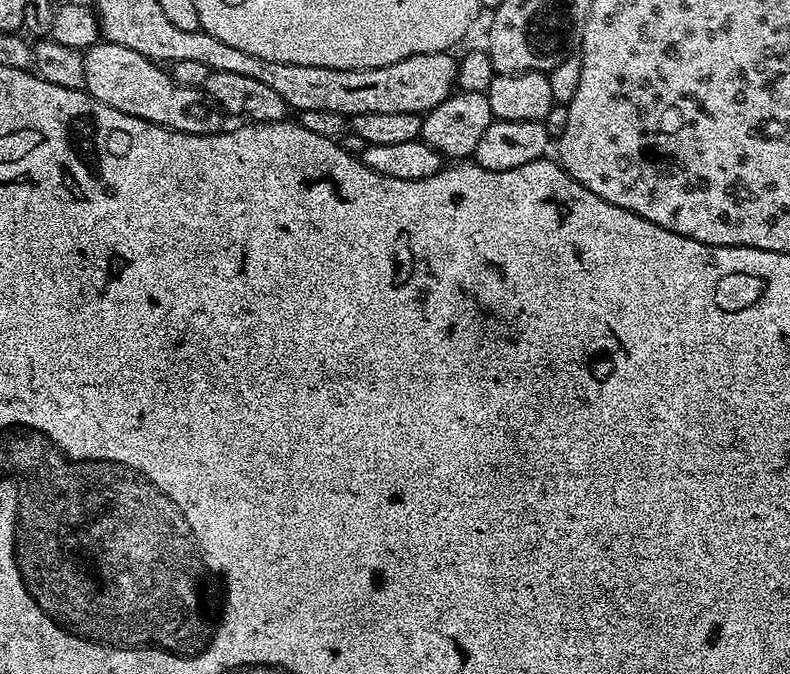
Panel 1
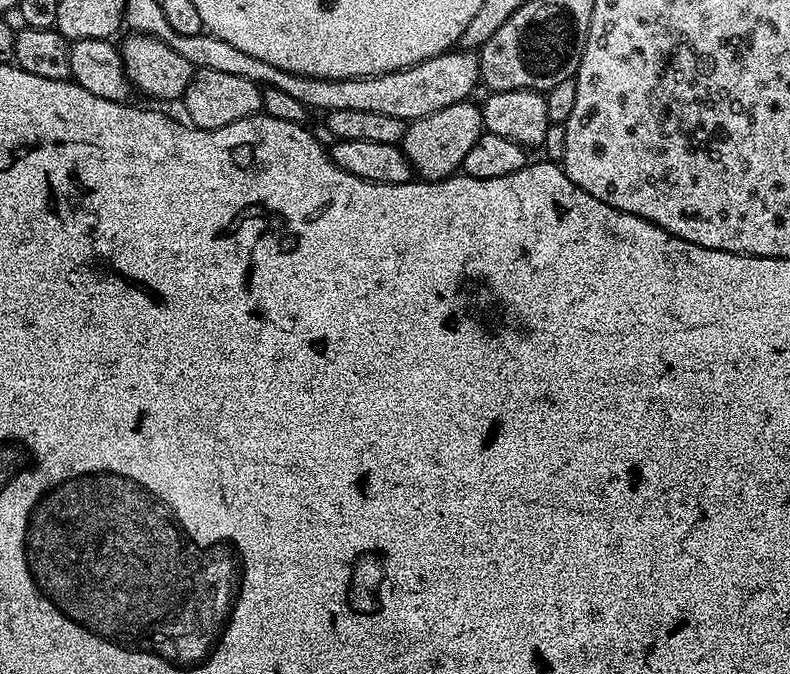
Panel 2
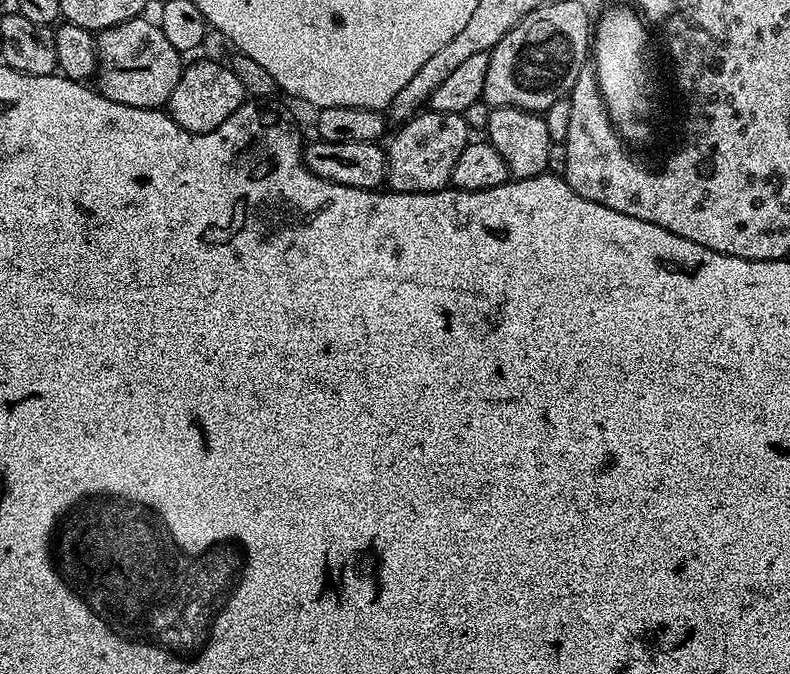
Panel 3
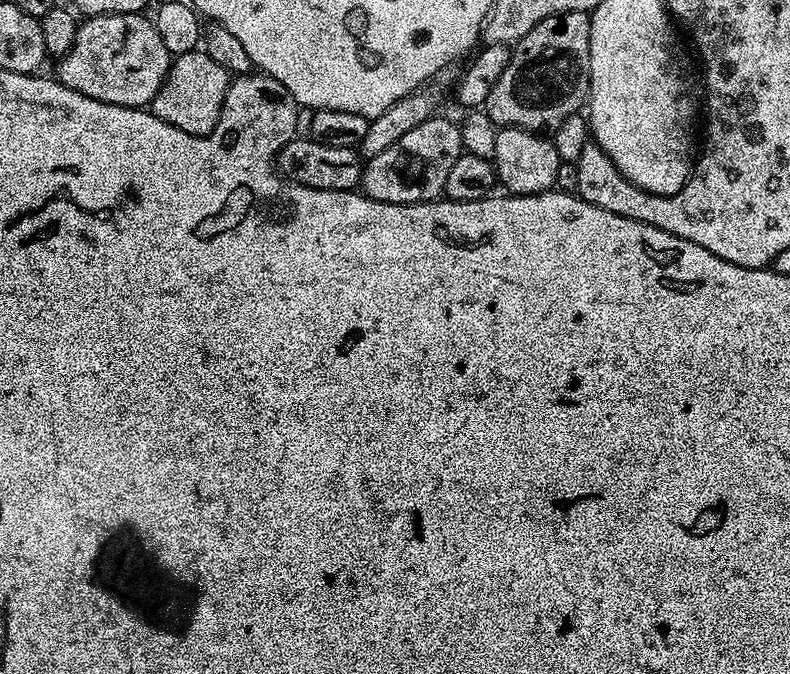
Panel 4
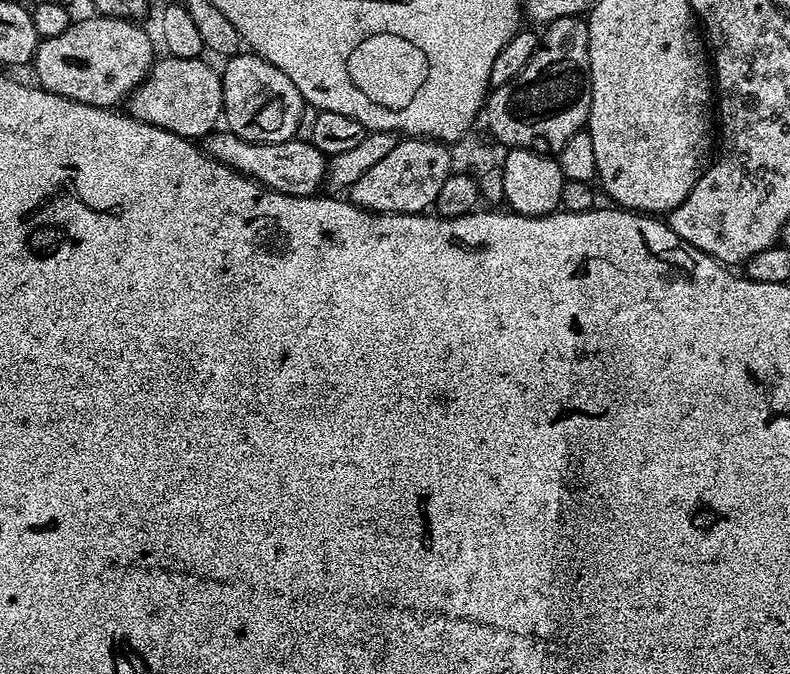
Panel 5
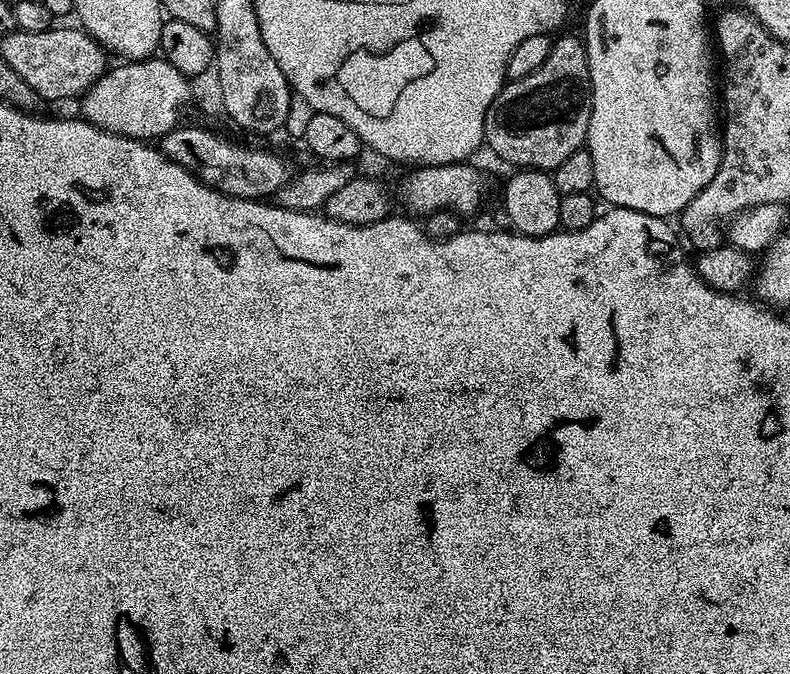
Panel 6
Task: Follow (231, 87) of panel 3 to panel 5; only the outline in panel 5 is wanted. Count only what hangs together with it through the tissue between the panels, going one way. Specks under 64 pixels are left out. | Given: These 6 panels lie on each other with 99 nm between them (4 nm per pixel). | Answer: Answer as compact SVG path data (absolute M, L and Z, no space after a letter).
M167 54L161 57L148 69L142 83L128 93L127 115L185 138L207 136L222 120L226 89L221 73L215 72L204 58L178 58Z

